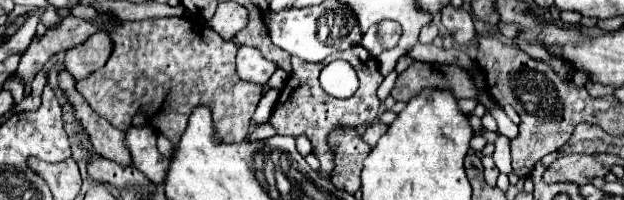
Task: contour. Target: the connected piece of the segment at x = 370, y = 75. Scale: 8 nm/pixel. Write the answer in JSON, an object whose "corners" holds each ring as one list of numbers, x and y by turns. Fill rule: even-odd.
{"corners":[[360,44,350,46,348,50,342,50,342,52,334,52,320,64,308,64,300,58,292,58,292,74,284,82,284,86,280,90,280,98,274,106,268,122,276,128,278,134,288,134,288,136,304,134,312,142,312,152,320,160,320,174,324,178,328,178,334,170,334,150,328,144,330,132,334,132,336,128,344,128,344,126,346,128,362,128,362,126,368,126,368,124,376,122,378,110,380,110,380,100,376,96,376,90,382,84,382,80,384,78,378,70,378,60],[336,58,342,58,342,60,350,62,352,68,358,74,358,80,360,80,360,88,348,100,340,100,340,98,334,98,334,96,326,94,320,88,320,82,318,82,320,70]]}

